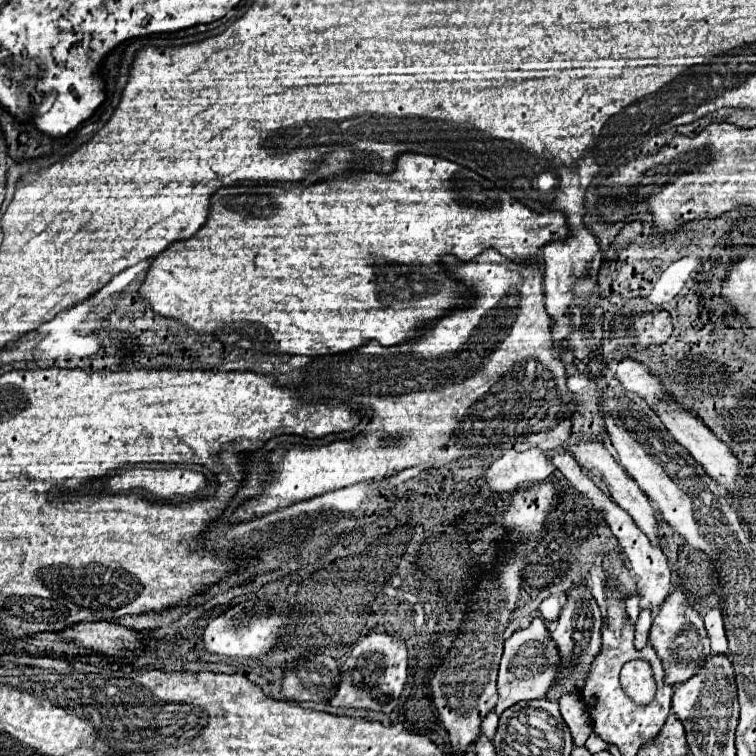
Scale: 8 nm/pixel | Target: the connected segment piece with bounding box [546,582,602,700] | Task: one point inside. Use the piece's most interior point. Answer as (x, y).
(577, 631)

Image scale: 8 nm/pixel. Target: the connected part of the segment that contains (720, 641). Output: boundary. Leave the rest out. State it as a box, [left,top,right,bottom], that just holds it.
[704,608,728,652]

